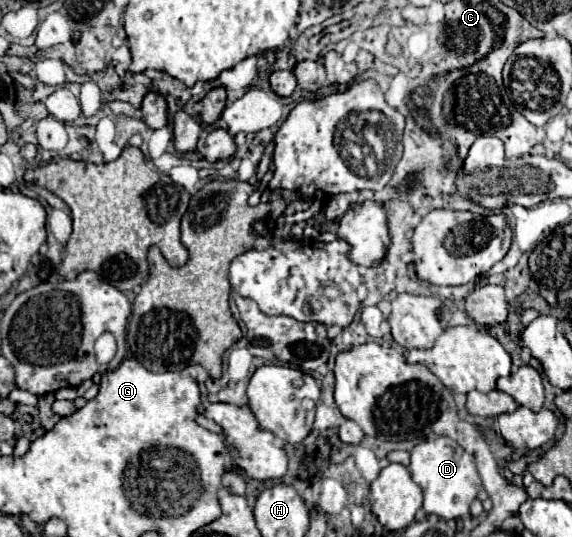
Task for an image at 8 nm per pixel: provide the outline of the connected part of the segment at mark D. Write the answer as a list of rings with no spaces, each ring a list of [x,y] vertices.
[[[444,435],[418,443],[412,449],[412,463],[408,465],[408,471],[424,491],[424,511],[446,521],[468,515],[476,493],[482,489],[482,479],[476,471],[474,455],[466,453],[456,441]]]

